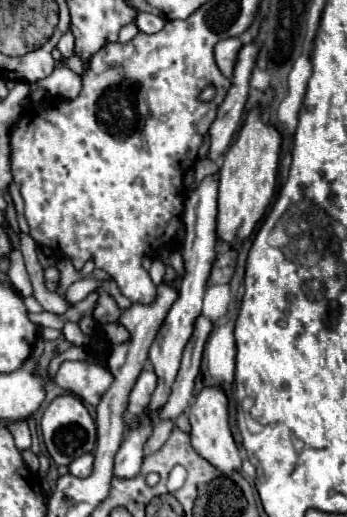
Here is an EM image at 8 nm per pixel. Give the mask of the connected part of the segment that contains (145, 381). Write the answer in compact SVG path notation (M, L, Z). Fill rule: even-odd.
M142 370L142 374L138 376L138 380L130 392L130 400L128 400L130 414L140 416L148 408L156 384L158 384L158 376L154 374L154 370Z

